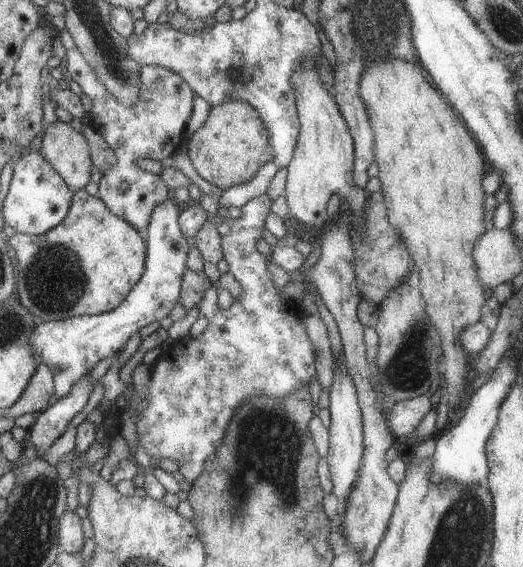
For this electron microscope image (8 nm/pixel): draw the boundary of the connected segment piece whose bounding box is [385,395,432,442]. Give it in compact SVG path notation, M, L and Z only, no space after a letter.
M419 395L411 399L395 401L385 420L395 439L403 442L403 436L411 438L416 426L429 414L432 414L429 395Z

